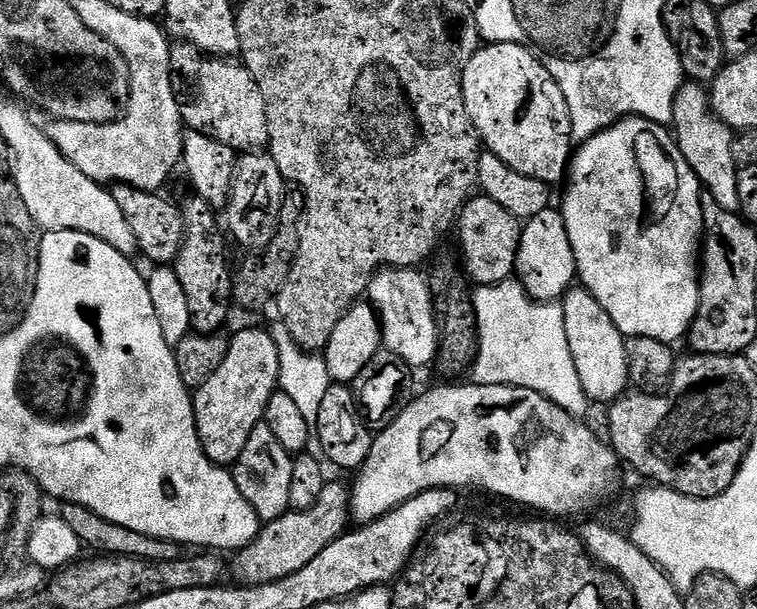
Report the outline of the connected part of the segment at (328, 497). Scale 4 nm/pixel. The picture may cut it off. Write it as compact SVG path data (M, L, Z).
M325 483L322 494L318 494L318 502L314 506L310 506L310 510L305 512L288 511L282 518L267 521L261 527L260 533L254 537L245 548L239 549L235 553L234 559L231 561L230 568L236 571L236 576L241 585L250 584L269 584L270 582L278 582L282 578L290 578L290 574L298 574L298 570L302 570L302 566L306 566L313 558L318 558L318 554L322 554L322 550L326 550L326 546L330 546L330 542L334 542L338 537L344 535L350 528L350 488L346 483L332 484Z

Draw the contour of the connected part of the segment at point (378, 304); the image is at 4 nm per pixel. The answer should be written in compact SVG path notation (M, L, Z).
M386 268L376 273L373 276L372 281L368 284L368 290L366 293L367 299L370 301L373 308L376 310L377 316L380 318L380 327L382 329L382 344L385 349L394 354L398 354L398 358L402 358L402 362L406 362L408 367L413 370L419 370L419 368L424 368L427 366L431 360L435 361L438 356L438 349L440 346L440 330L438 327L438 309L434 303L434 288L426 277L420 273L420 270L416 268Z

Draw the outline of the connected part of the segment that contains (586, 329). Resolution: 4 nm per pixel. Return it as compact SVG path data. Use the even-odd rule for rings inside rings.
M573 286L569 288L562 297L562 303L566 318L566 342L570 342L570 354L574 354L574 367L578 369L578 379L582 382L582 390L586 390L589 401L593 405L611 406L630 388L626 337L620 333L618 326L614 326L610 314L606 314L606 310L602 310L602 306L598 306L598 298L594 298L594 294L590 294L584 287Z

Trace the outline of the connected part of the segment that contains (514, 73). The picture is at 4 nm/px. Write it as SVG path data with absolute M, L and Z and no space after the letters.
M485 43L472 55L464 68L462 94L472 124L487 151L502 158L502 162L518 170L518 174L538 178L538 182L543 184L556 186L559 180L561 183L565 179L574 155L570 110L558 82L554 82L546 66L542 66L542 62L533 52L517 44Z

